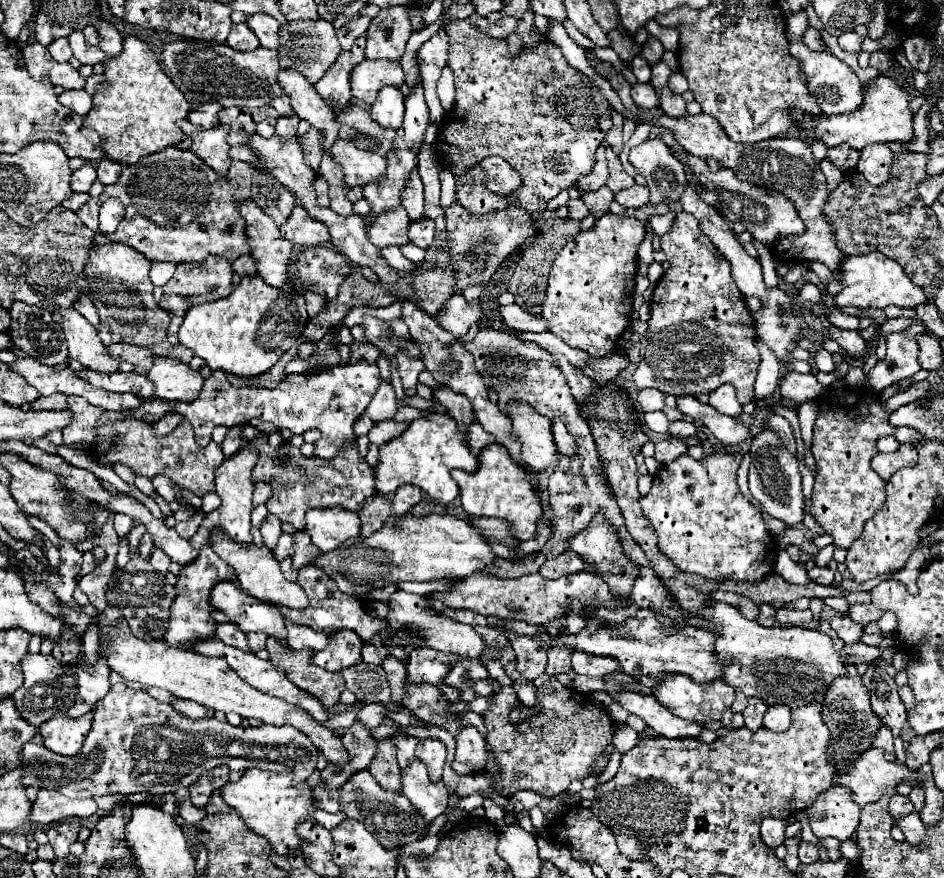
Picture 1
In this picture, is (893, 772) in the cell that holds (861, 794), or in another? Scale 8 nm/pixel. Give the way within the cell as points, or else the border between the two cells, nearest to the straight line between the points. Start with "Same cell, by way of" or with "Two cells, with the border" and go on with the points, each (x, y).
Same cell, by way of (876, 786)

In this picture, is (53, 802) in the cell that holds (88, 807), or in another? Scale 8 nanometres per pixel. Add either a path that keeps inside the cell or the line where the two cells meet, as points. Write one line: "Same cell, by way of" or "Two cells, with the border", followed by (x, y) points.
Same cell, by way of (70, 807)

